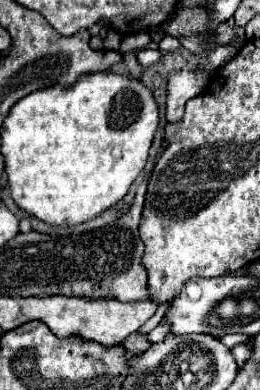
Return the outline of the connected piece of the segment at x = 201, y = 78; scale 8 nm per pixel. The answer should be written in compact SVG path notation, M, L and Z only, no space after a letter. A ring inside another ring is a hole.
M172 72L168 78L168 106L166 118L168 122L180 122L184 118L184 106L192 96L198 96L206 88L208 74L194 72Z

